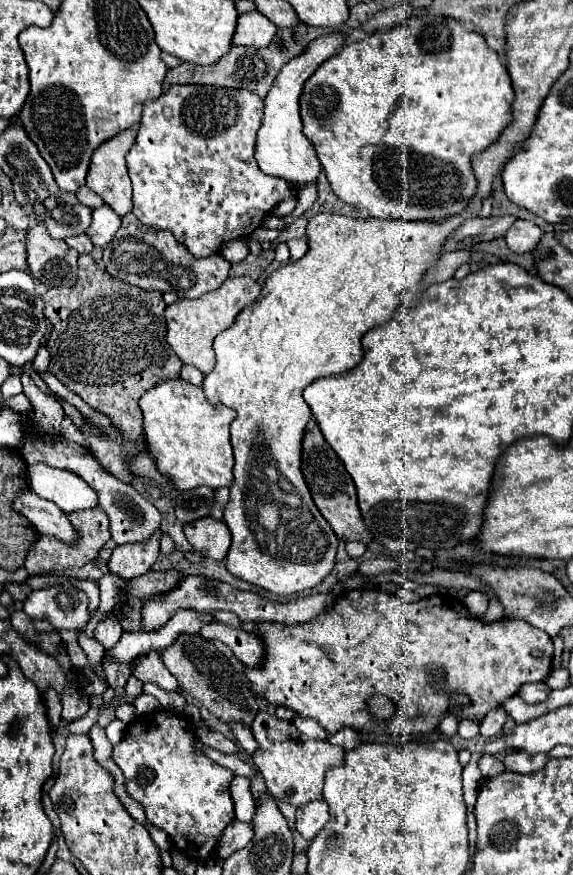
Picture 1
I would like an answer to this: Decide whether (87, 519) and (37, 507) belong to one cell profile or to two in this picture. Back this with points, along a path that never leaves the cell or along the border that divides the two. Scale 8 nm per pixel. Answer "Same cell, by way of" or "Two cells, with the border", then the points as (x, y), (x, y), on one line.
Two cells, with the border (41, 535), (52, 535), (54, 538), (62, 540), (62, 542), (75, 544), (79, 536), (73, 529), (72, 524), (70, 524), (67, 515)

